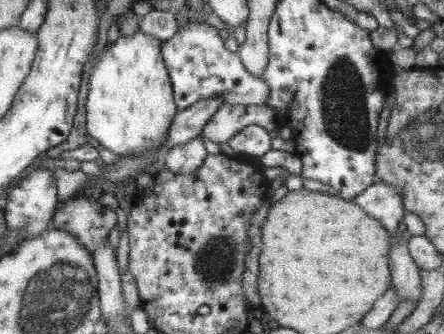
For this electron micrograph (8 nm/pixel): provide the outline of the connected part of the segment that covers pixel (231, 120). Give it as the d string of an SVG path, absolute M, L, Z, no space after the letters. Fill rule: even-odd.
M222 104L202 127L201 136L216 144L227 143L239 130L250 124L261 126L267 131L275 130L279 126L274 111L264 104Z

